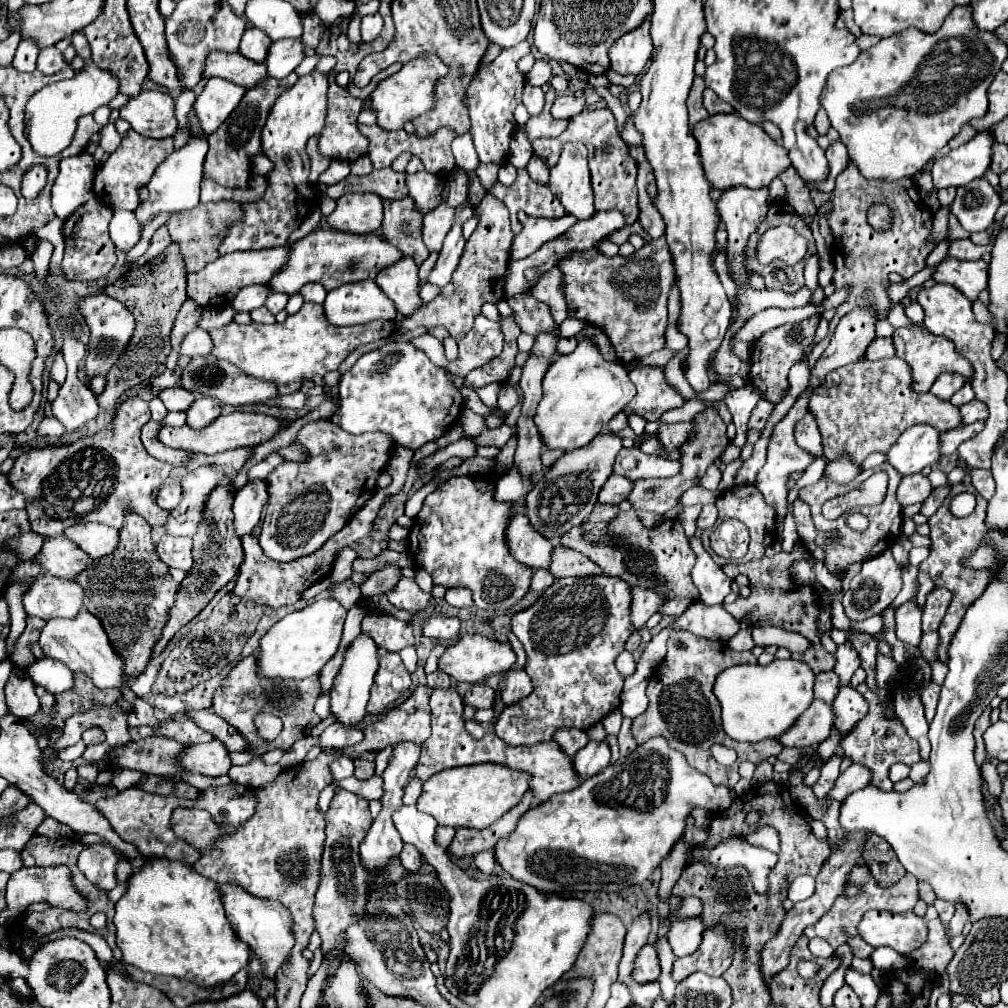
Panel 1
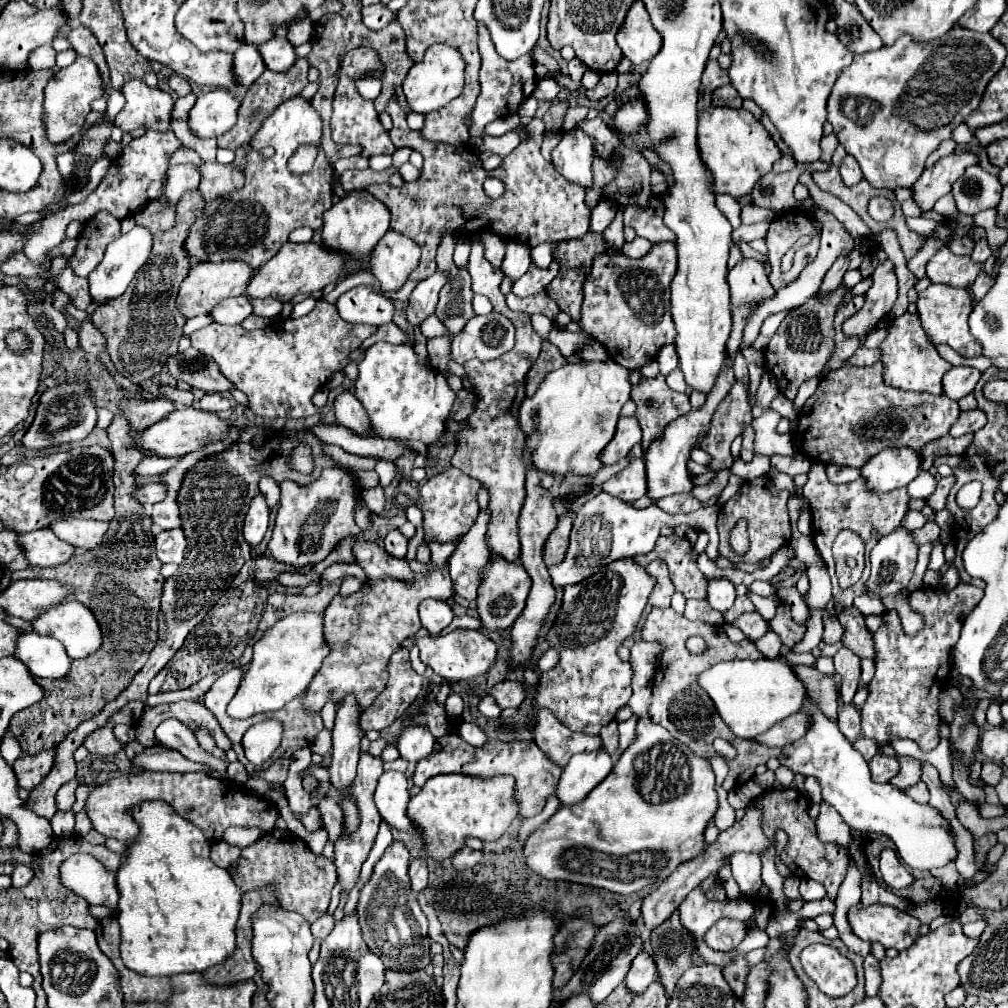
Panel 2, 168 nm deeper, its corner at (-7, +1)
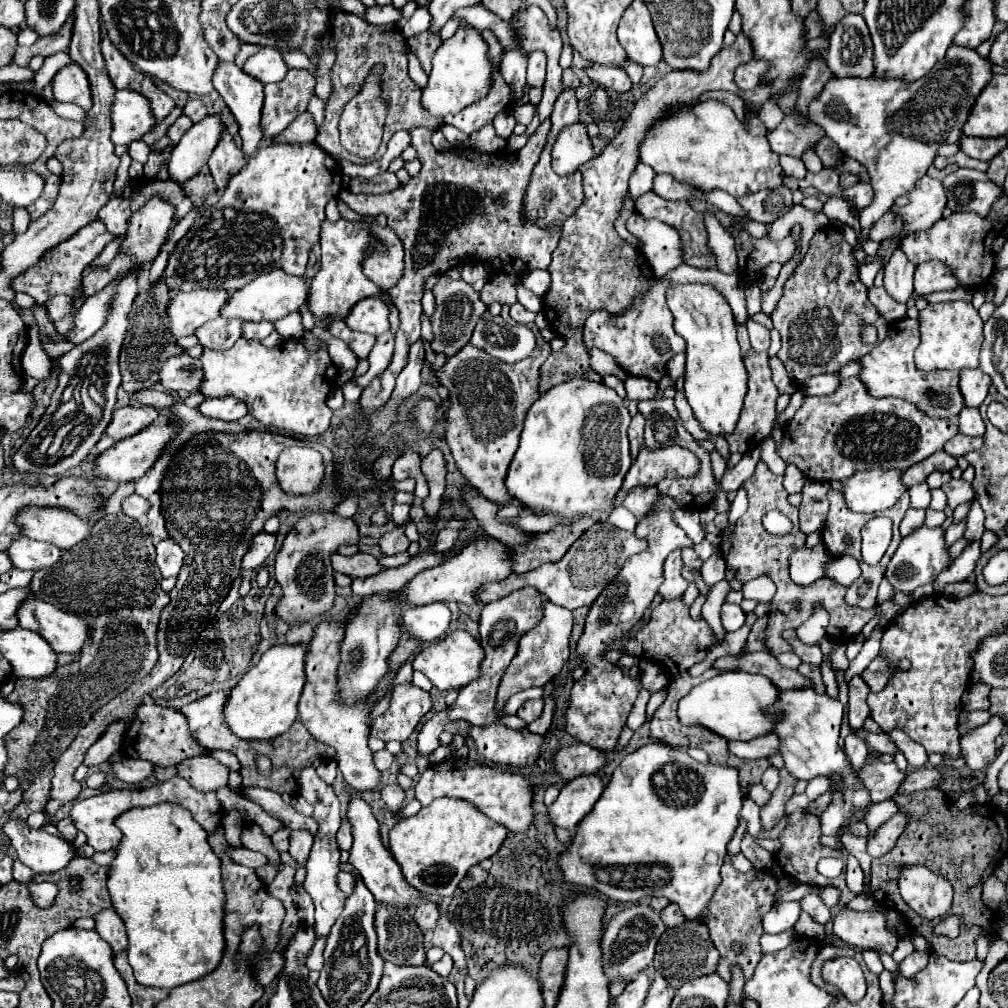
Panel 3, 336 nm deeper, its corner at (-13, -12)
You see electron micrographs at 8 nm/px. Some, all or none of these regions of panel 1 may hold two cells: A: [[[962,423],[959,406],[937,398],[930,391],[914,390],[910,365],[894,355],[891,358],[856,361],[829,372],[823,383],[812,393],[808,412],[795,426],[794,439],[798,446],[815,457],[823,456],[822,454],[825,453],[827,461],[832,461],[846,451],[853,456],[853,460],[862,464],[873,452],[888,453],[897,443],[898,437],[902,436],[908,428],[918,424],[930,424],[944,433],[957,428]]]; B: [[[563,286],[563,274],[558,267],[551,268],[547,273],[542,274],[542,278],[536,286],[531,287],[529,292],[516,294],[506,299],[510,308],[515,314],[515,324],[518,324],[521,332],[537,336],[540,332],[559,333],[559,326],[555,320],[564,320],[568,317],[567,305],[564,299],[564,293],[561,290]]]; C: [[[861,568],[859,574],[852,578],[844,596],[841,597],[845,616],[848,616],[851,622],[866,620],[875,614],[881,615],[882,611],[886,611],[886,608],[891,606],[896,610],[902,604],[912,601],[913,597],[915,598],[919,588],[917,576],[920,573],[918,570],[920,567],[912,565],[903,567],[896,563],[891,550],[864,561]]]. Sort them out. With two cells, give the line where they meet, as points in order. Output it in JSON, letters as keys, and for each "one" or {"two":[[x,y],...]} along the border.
{"A":{"two":[[809,410],[816,419],[816,424],[821,434],[820,444],[824,452]]},"B":{"two":[[529,292],[546,305],[554,320]]},"C":{"two":[[903,567],[900,577],[902,584],[898,593],[891,600],[891,605]]}}

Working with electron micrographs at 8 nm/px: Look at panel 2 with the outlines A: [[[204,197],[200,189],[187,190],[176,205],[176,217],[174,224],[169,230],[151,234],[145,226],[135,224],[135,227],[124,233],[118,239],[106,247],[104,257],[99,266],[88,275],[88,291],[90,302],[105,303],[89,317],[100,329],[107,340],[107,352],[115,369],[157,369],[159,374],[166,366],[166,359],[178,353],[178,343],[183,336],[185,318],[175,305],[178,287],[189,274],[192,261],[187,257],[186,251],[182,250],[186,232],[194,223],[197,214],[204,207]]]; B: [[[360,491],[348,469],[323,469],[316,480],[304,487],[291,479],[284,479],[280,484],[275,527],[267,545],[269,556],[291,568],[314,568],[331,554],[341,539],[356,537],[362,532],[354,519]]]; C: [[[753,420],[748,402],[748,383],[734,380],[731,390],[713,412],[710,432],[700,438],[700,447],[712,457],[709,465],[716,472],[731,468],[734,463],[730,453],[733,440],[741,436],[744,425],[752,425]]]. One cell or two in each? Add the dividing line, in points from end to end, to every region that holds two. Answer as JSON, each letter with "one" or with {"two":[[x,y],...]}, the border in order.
{"A":{"two":[[152,234],[150,253],[146,261],[134,274],[124,292],[105,304]]},"B":"one","C":"one"}

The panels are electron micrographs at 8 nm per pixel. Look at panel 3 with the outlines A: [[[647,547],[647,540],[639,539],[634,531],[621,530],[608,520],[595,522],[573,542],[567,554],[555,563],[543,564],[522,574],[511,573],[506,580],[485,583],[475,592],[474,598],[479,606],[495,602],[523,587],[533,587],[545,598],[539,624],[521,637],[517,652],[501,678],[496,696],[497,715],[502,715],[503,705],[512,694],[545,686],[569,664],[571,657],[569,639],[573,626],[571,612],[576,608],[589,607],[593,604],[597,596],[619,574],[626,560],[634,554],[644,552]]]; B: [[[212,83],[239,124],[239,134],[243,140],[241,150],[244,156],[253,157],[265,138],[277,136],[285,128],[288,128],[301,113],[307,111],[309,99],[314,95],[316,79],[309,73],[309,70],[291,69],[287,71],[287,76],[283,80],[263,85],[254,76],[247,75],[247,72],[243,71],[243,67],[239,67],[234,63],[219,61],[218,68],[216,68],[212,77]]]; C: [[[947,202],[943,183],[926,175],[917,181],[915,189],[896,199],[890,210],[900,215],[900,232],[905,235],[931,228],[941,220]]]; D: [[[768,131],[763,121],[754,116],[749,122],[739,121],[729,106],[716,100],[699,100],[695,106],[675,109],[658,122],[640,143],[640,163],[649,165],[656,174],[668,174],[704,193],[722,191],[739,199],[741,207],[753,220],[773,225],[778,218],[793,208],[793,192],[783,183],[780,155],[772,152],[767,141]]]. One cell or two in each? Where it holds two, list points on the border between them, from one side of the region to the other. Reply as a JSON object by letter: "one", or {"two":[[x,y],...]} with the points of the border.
{"A":{"two":[[545,598],[562,607],[567,607],[571,611]]},"B":{"two":[[264,85],[263,103],[259,119],[259,128],[264,138]]},"C":"one","D":{"two":[[781,184],[773,189],[761,188],[754,194],[738,198]]}}

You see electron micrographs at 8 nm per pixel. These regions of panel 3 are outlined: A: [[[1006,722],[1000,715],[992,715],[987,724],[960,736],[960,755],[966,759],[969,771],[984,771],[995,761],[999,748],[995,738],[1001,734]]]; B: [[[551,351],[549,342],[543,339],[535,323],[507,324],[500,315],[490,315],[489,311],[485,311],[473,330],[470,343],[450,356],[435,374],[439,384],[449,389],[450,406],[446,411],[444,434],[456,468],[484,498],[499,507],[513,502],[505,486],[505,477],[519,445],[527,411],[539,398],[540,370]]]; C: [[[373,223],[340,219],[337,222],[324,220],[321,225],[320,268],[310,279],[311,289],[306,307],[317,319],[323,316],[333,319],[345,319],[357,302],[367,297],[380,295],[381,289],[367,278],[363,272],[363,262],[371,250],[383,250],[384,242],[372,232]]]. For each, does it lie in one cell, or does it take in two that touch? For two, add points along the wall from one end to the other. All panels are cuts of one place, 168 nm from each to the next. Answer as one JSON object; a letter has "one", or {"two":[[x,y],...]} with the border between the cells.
{"A":"one","B":{"two":[[528,325],[535,334],[535,344],[528,355],[516,362],[502,362],[469,344]]},"C":"one"}

